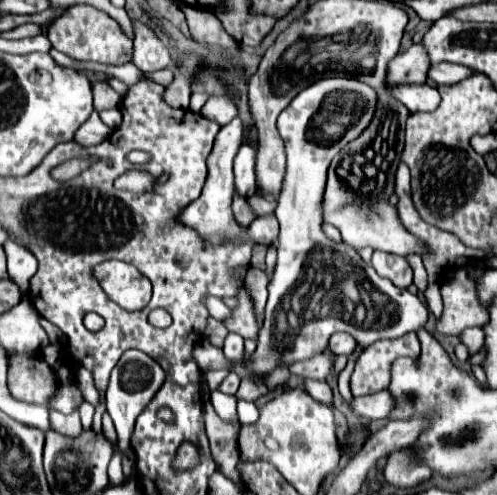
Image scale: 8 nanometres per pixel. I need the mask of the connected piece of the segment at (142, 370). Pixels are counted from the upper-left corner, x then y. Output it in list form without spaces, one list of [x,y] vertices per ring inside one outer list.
[[[135,349],[125,351],[121,355],[119,363],[113,367],[113,373],[111,373],[111,379],[109,379],[109,387],[107,387],[107,411],[109,411],[109,415],[111,415],[113,423],[115,423],[115,429],[117,429],[119,453],[121,453],[122,457],[122,470],[126,477],[134,475],[136,470],[135,462],[125,454],[125,450],[129,447],[129,439],[131,439],[133,427],[135,427],[135,419],[147,407],[147,403],[155,397],[157,389],[163,383],[165,383],[163,367],[153,357],[149,357],[143,351],[135,351]]]

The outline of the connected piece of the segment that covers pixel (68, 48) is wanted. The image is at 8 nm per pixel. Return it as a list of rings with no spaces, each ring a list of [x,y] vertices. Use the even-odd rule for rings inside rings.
[[[73,5],[63,11],[63,15],[47,29],[47,37],[57,51],[77,61],[97,61],[105,65],[125,65],[133,61],[133,41],[113,17],[91,5]]]

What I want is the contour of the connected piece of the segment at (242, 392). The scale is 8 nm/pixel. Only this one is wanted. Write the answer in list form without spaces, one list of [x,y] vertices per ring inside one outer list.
[[[243,379],[241,381],[241,387],[239,387],[239,391],[235,393],[235,399],[245,399],[245,401],[255,401],[255,399],[259,399],[259,397],[263,397],[263,395],[267,395],[267,387],[265,385],[255,385],[253,381],[247,381],[247,379]]]

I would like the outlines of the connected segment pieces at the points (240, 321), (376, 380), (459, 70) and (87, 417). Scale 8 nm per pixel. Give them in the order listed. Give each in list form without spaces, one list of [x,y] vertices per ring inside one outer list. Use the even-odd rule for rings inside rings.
[[[245,281],[239,285],[235,299],[237,299],[237,305],[231,309],[231,315],[223,321],[223,325],[231,333],[239,333],[241,337],[247,337],[247,339],[257,339],[259,323],[255,317],[253,301],[251,301],[247,287],[245,287]]]
[[[409,333],[401,339],[383,339],[375,345],[369,345],[361,359],[357,359],[351,375],[351,393],[369,395],[389,385],[389,367],[397,357],[419,357],[419,339],[415,333]]]
[[[439,63],[439,65],[429,67],[429,77],[437,85],[453,85],[453,83],[459,83],[459,81],[471,77],[471,75],[473,75],[473,69],[455,65],[455,63]]]
[[[83,401],[83,403],[81,403],[81,407],[79,407],[79,413],[81,413],[83,427],[85,427],[85,429],[89,429],[89,427],[91,427],[91,423],[93,423],[93,413],[95,413],[95,407],[93,407],[91,403]]]

